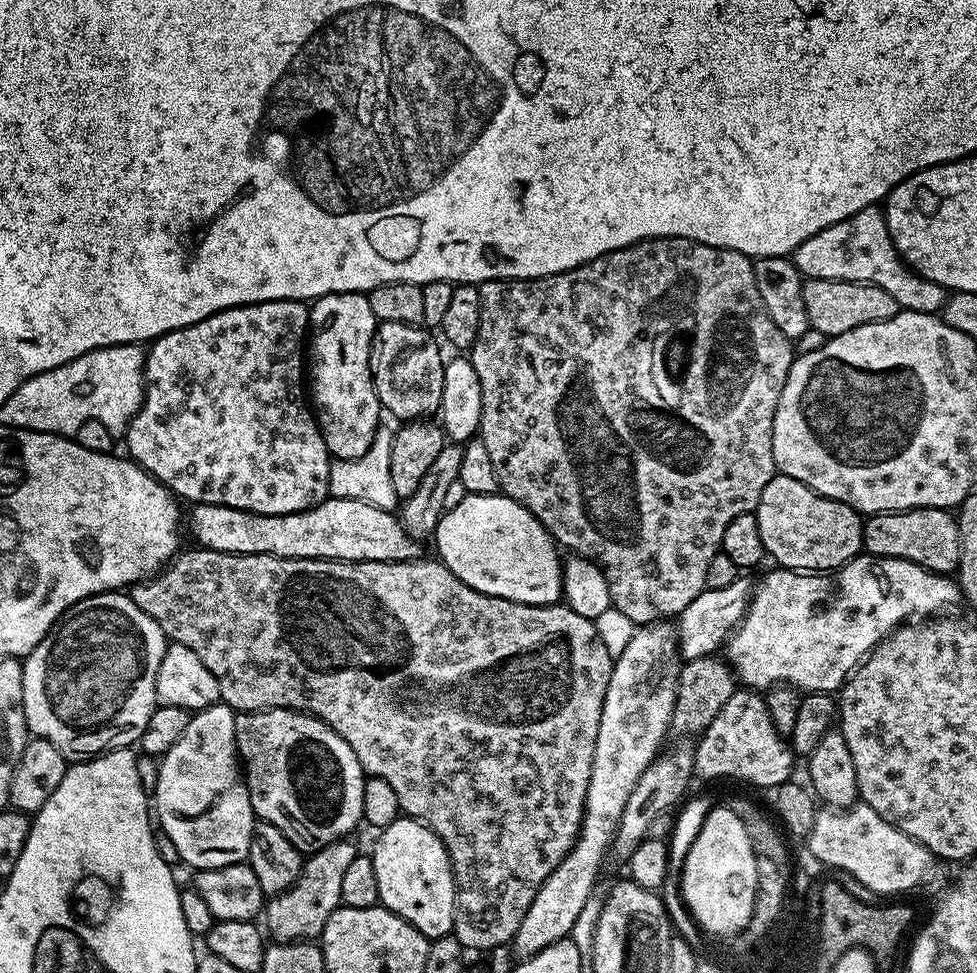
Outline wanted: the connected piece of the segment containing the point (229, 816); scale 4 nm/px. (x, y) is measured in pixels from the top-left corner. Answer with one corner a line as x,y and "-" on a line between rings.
223,702
203,708
189,719
186,730
178,742
159,761
160,773
154,793
154,816
159,827
178,846
181,861
192,870
221,868
247,861
250,838
258,819
252,809
248,786
244,783
236,751
237,713

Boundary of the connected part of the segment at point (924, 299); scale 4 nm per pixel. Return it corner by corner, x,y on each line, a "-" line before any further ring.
876,206
858,210
858,214
806,238
806,242
799,244
795,250
794,263
801,277
809,280
826,278
878,286
886,290
886,294
894,294
894,302
898,302
905,312
936,314
944,307
944,287
938,282
930,282
925,276
919,276
901,260
890,238
883,211

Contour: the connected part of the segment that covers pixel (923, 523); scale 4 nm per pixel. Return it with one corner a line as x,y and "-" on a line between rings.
946,508
877,512
864,520
863,551
870,556
914,562
927,572
952,574
960,567
960,526
957,517

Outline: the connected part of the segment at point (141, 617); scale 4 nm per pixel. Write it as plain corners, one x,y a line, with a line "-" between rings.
121,591
100,592
97,596
86,598
64,611
63,618
56,621
54,627
34,646
29,656
23,657
22,667
22,702
24,703
24,721
28,723
29,733
35,739
45,740
54,746
66,758
91,758
99,756
102,752
110,752
113,748
126,748
135,745
139,741
142,730
146,730
146,722
150,722
152,712
156,707
156,675
158,666
162,662
162,656
168,645
167,636
148,614
142,613
138,606
134,605
131,595

